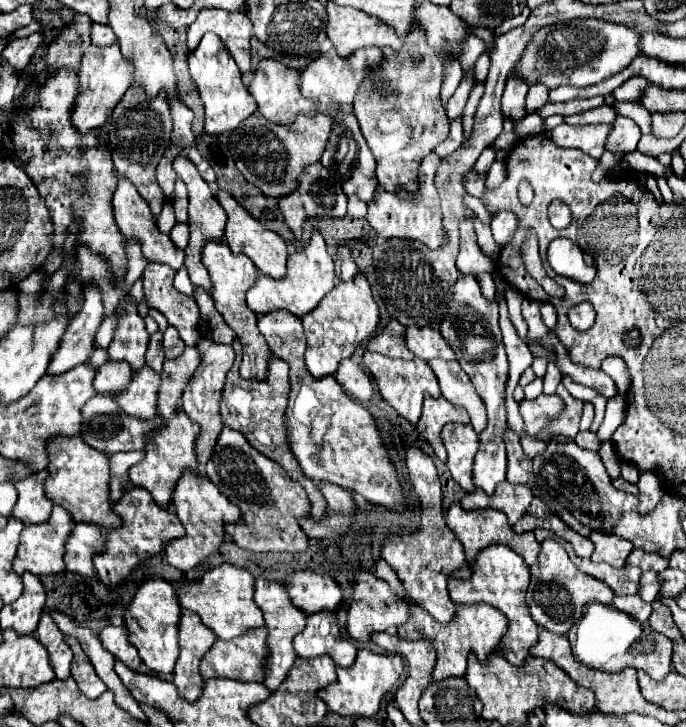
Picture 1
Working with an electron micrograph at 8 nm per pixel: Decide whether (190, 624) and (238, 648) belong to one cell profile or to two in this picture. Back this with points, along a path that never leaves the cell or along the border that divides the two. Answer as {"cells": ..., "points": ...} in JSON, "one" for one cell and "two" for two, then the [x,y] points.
{"cells":"two","points":[[204,680],[200,672],[200,664],[207,651],[213,647],[218,638]]}

